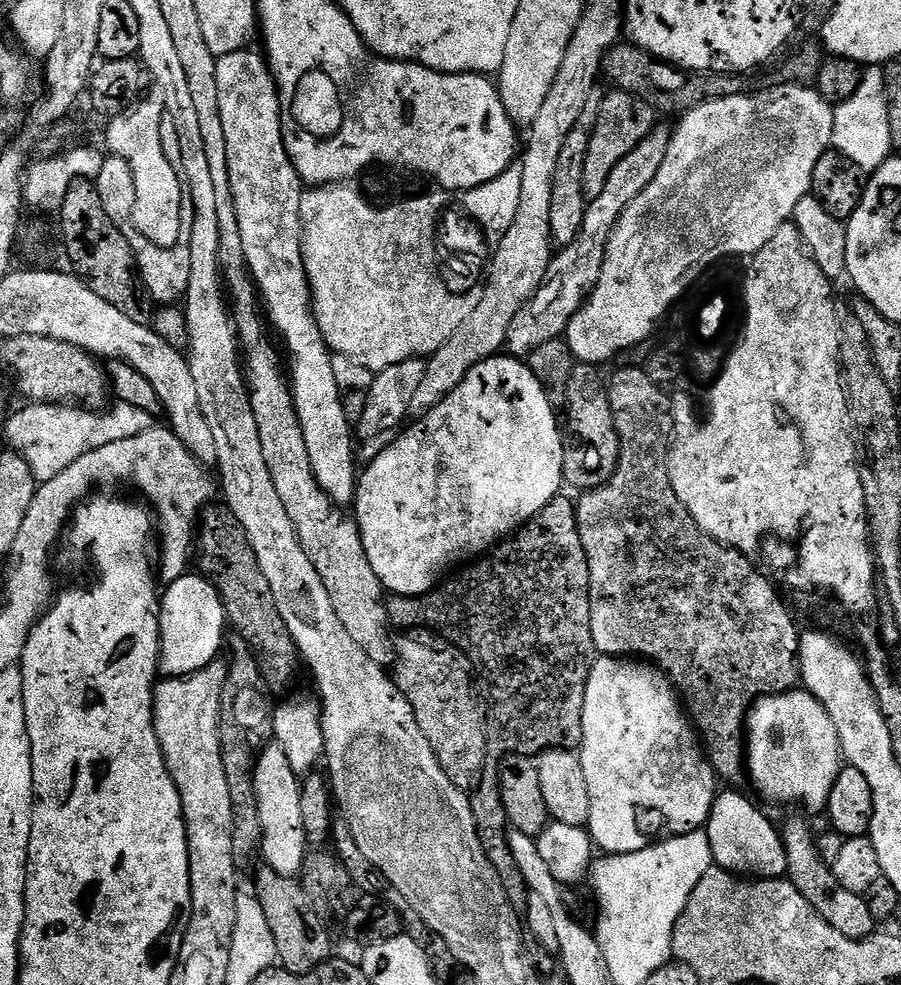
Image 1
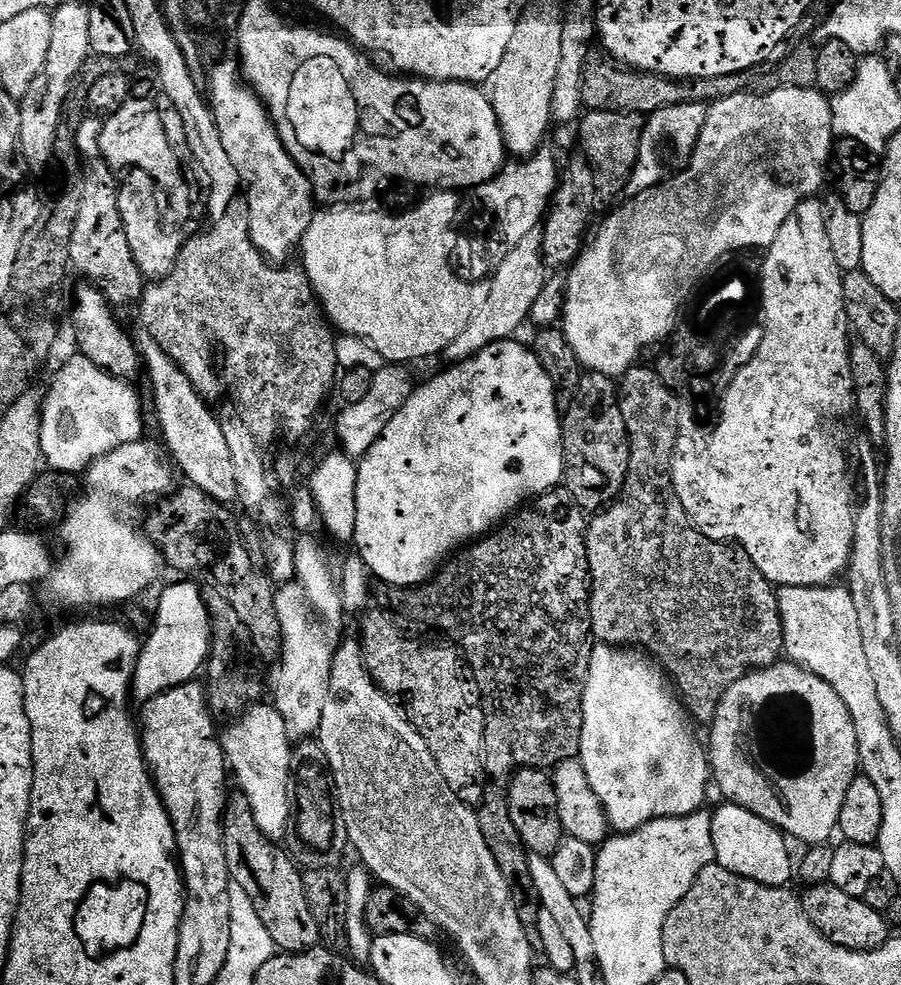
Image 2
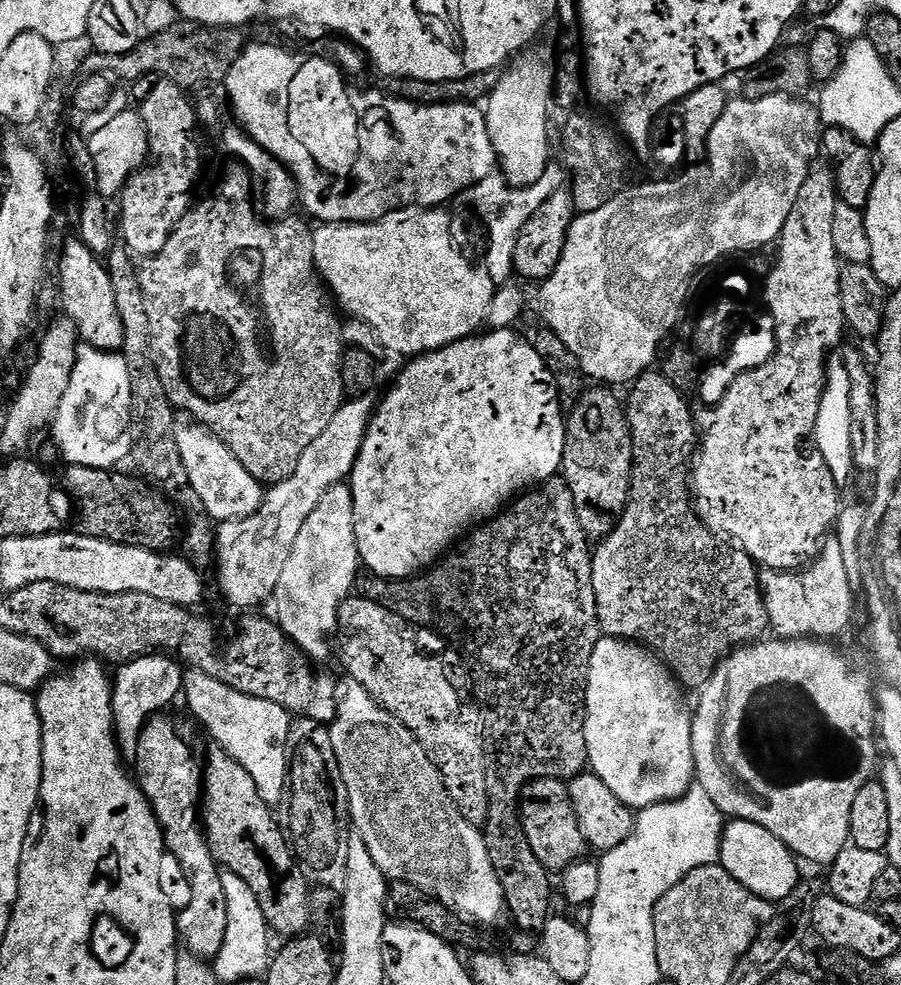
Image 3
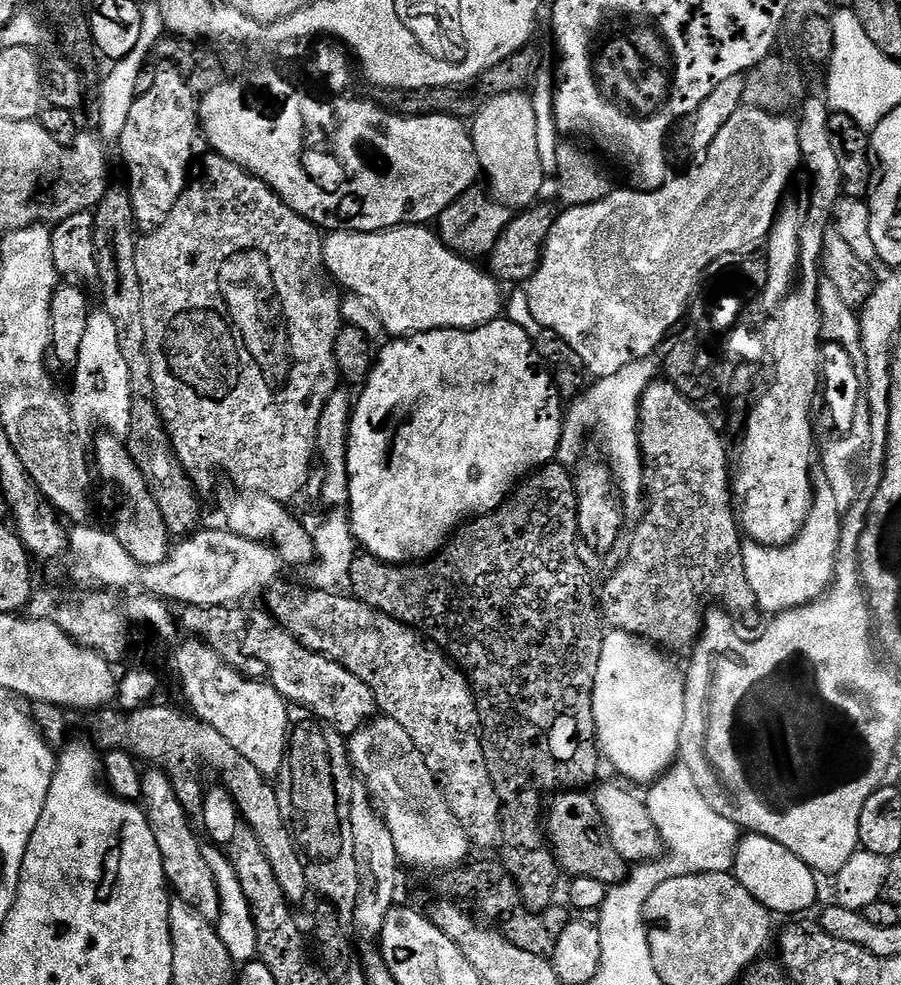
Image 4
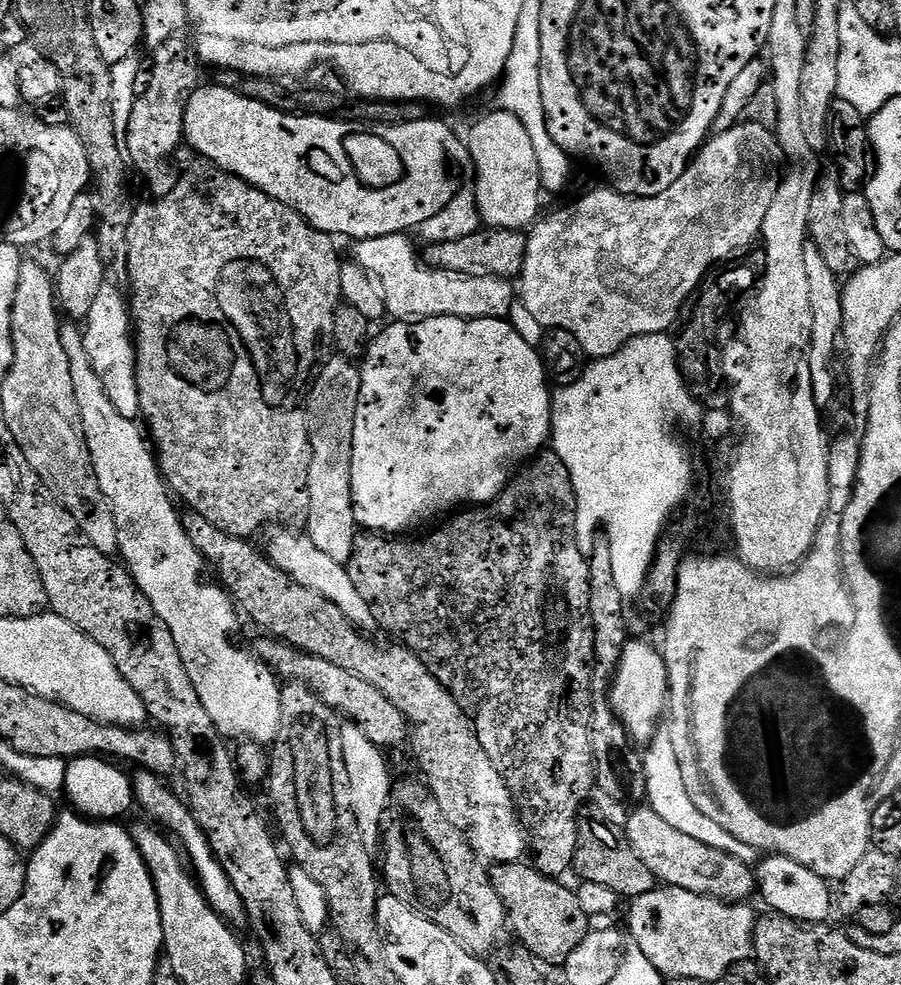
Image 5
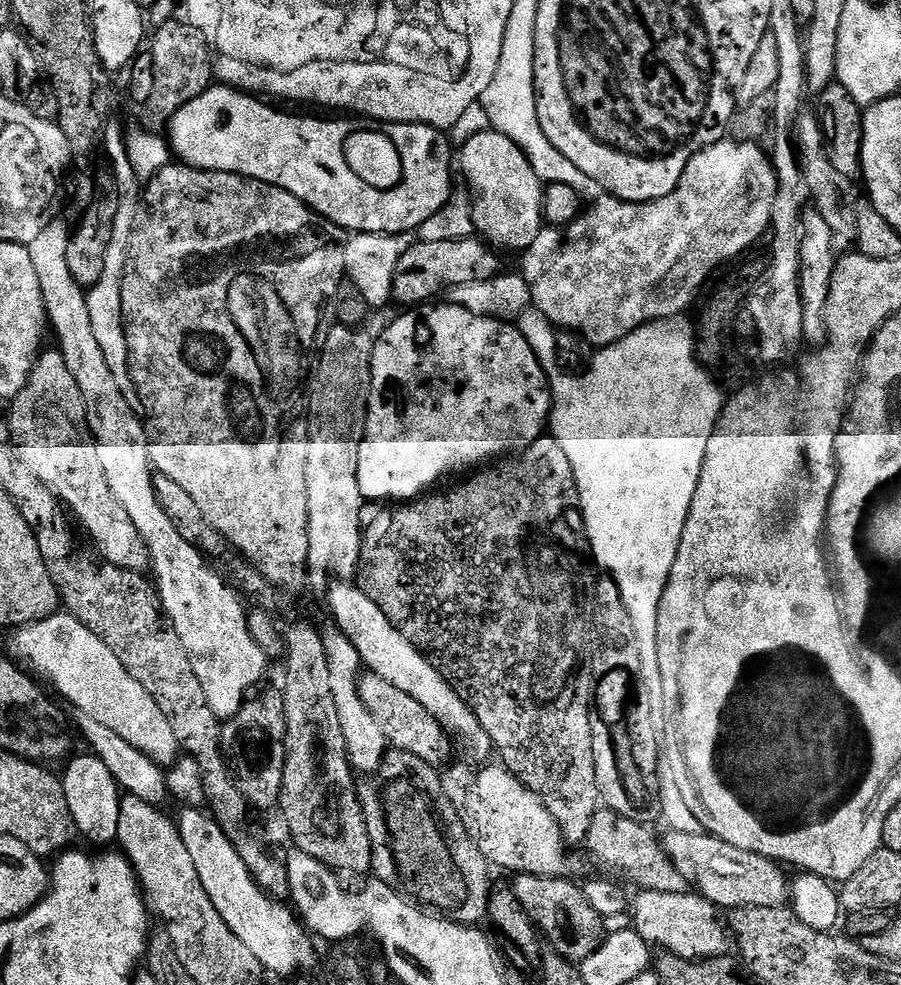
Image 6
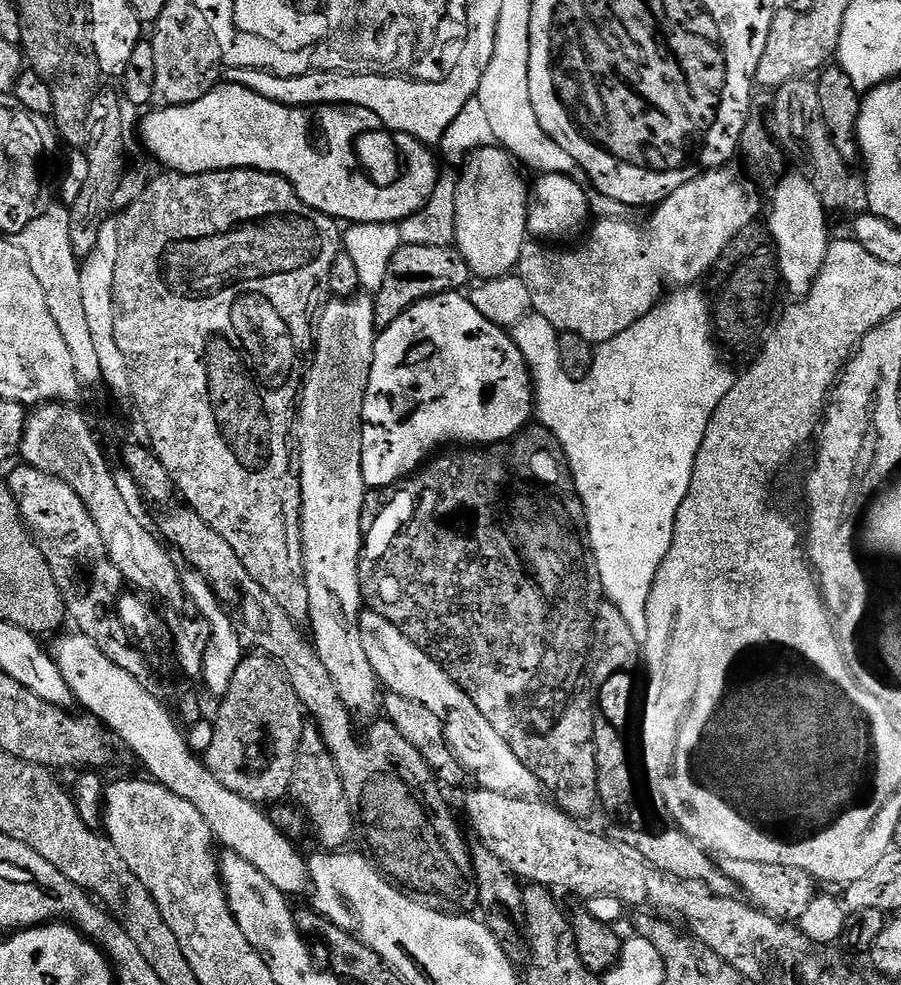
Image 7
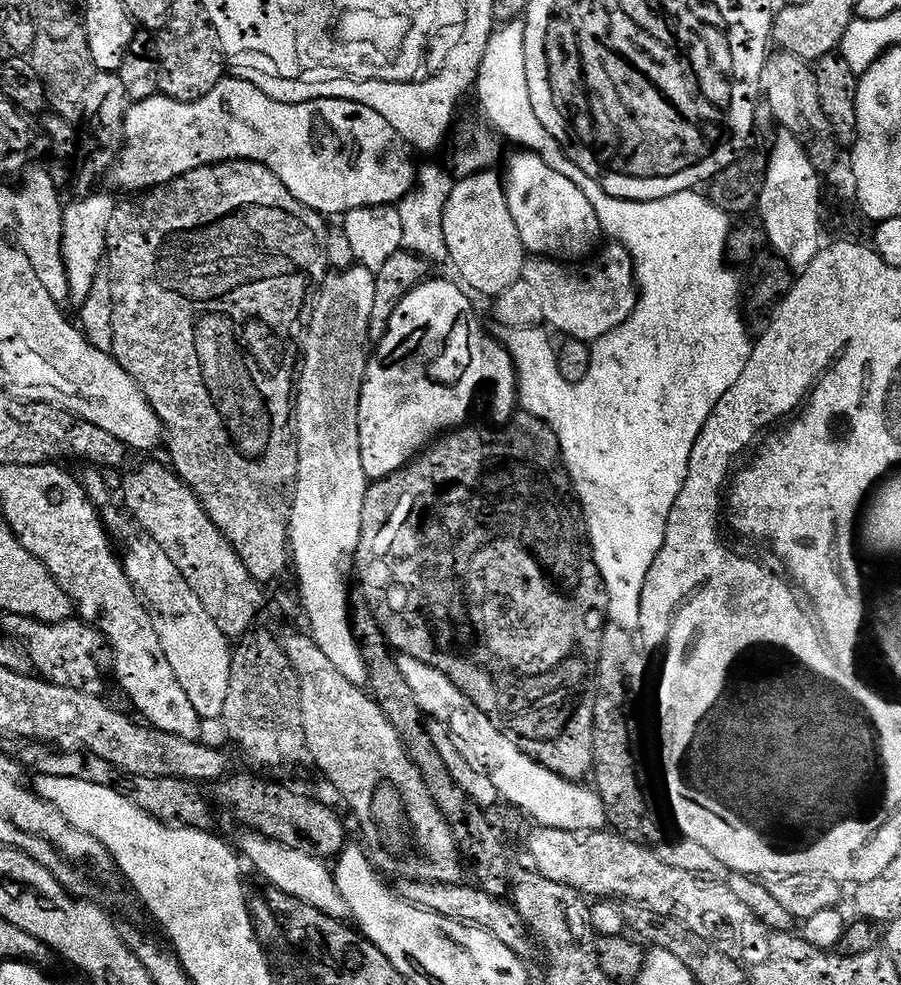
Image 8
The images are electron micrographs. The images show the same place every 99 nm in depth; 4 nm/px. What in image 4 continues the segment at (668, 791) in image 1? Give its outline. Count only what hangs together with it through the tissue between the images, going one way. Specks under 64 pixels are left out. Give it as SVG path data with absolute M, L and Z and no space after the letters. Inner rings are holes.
M609 631L602 642L602 654L598 658L598 674L594 678L592 709L594 710L594 722L596 723L596 743L603 759L607 763L609 760L626 779L633 780L636 784L644 784L643 786L655 784L678 760L678 737L680 737L682 731L682 713L685 711L684 676L681 669L679 672L663 654L665 655L657 645L639 636L632 636L628 632Z

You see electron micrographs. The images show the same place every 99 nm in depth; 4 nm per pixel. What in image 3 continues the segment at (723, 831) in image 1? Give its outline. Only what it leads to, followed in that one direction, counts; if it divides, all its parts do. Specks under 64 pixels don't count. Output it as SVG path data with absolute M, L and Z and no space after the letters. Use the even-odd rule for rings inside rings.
M728 820L720 839L719 864L731 876L738 878L746 890L758 894L764 900L783 902L802 879L797 857L778 837L762 825L752 821Z

